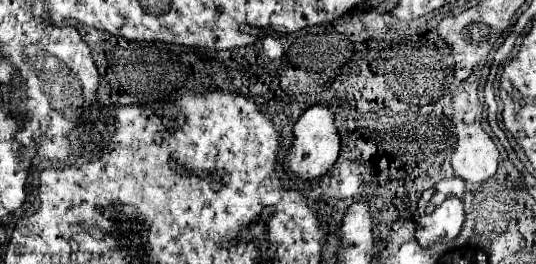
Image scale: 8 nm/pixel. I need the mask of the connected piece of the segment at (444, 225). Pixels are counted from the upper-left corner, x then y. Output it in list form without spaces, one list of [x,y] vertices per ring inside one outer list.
[[[434,188],[426,190],[418,202],[418,232],[416,240],[420,246],[430,246],[434,242],[448,242],[456,238],[464,224],[464,202],[462,198],[448,196],[440,206],[430,210],[430,200]]]

